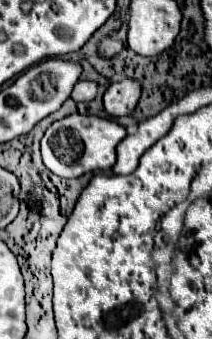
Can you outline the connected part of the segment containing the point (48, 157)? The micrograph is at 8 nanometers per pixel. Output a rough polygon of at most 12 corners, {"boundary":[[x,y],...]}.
{"boundary":[[71,114],[53,122],[41,156],[59,178],[107,172],[125,128]]}

